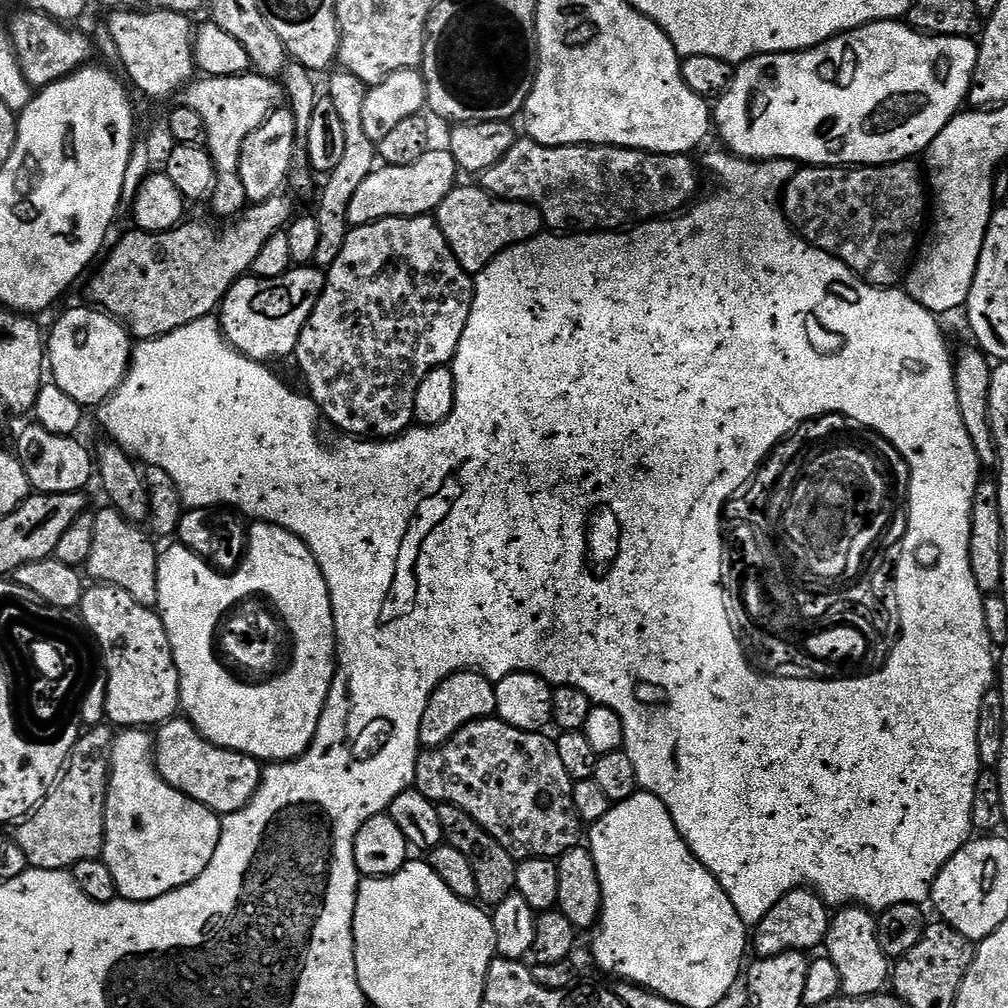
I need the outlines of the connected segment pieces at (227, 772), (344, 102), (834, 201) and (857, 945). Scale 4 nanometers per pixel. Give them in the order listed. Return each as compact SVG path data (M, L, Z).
M173 718L167 720L165 724L159 725L155 729L156 744L154 740L154 755L156 758L156 769L158 774L174 790L186 794L189 800L202 802L217 816L223 818L242 810L254 798L254 794L260 788L262 779L261 761L255 760L252 756L247 756L234 750L219 748L214 742L210 742L206 737L196 729L187 718Z
M333 71L327 77L327 99L334 102L338 114L342 118L342 127L346 129L346 154L342 154L342 162L334 166L334 170L327 173L324 184L324 193L320 196L320 205L314 209L314 215L318 222L318 230L322 238L318 242L318 254L316 255L315 267L327 270L334 262L338 262L338 254L342 254L342 246L346 246L346 238L350 231L348 215L350 214L350 202L354 194L361 188L362 182L370 178L370 174L378 167L378 144L371 140L362 127L362 110L366 106L366 94L368 93L369 81L364 81L356 72Z
M915 159L900 160L896 164L874 164L871 166L804 166L799 169L800 173L793 175L787 181L788 189L784 192L784 200L782 199L782 208L786 213L787 219L793 228L818 250L822 250L826 254L830 254L834 258L838 258L850 271L856 273L861 280L865 280L867 284L873 284L876 288L895 288L907 277L908 269L913 263L914 257L917 255L918 249L922 244L922 233L926 228L926 220L924 224L924 211L929 211L930 200L924 197L924 180L925 173L922 168L916 165Z
M844 906L831 917L826 941L826 955L838 966L845 997L875 996L885 991L890 980L890 957L878 946L876 916L867 908Z

